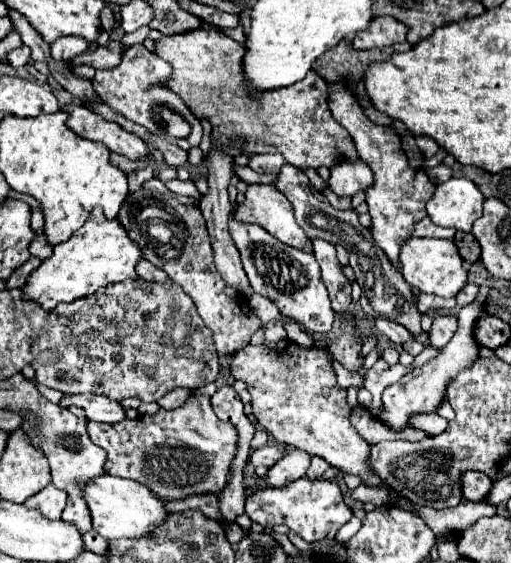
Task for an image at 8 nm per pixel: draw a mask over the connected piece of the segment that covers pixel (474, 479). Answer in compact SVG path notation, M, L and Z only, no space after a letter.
M479 471L463 473L461 483L463 483L463 497L467 501L483 501L493 485L491 477L487 477L485 473L479 473Z

